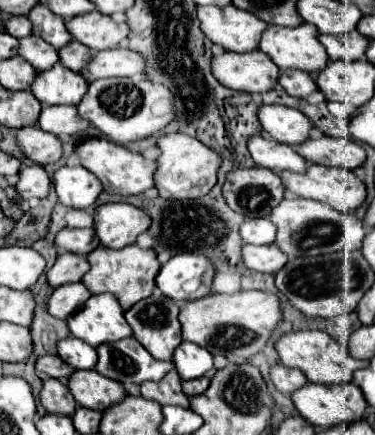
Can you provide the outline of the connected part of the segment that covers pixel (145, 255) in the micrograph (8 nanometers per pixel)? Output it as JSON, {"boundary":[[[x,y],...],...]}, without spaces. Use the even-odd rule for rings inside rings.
{"boundary":[[[128,245],[124,249],[96,247],[88,255],[88,263],[90,263],[90,271],[82,279],[82,283],[88,287],[88,291],[92,295],[98,295],[98,293],[116,295],[116,299],[124,311],[128,311],[134,303],[152,295],[152,291],[156,287],[154,277],[160,271],[156,253],[152,249],[140,249],[138,245]]]}

